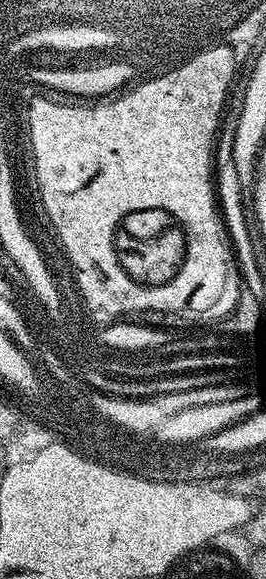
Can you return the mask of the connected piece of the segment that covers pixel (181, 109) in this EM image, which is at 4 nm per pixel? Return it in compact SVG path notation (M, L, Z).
M234 48L216 51L211 57L201 55L196 65L184 67L177 75L169 75L162 82L155 83L146 78L138 82L134 91L126 95L118 94L108 101L97 101L94 107L72 107L69 103L56 103L53 99L37 97L33 100L35 109L35 145L33 146L34 169L37 172L38 189L42 205L51 221L52 230L63 236L69 243L71 257L77 259L79 281L85 287L85 296L95 305L97 311L119 313L131 311L133 307L168 308L172 313L177 307L186 307L190 312L196 308L210 308L211 303L225 291L231 267L231 243L227 238L227 228L219 214L219 203L215 198L215 183L211 178L211 168L215 163L215 140L217 124L221 121L221 110L225 104L225 89L231 85L235 68Z

